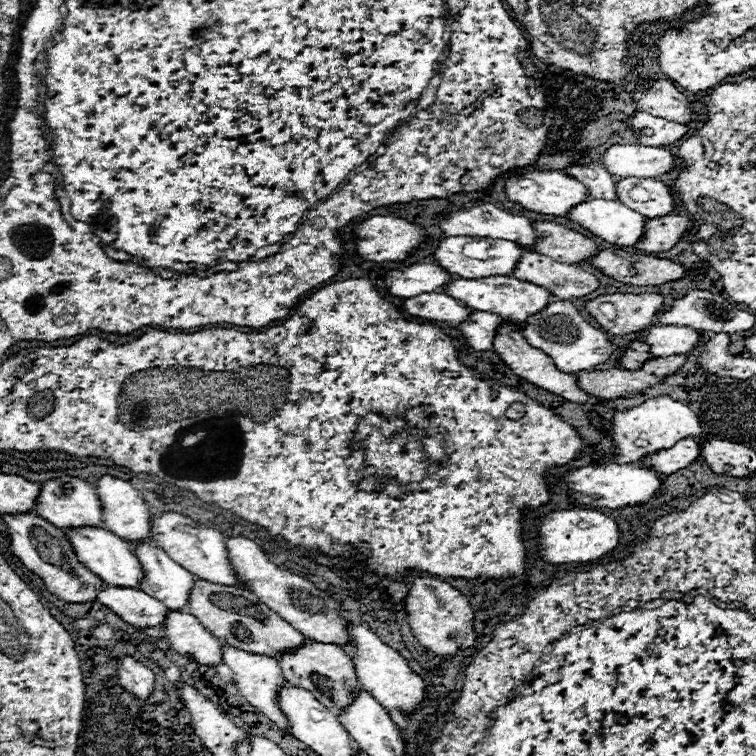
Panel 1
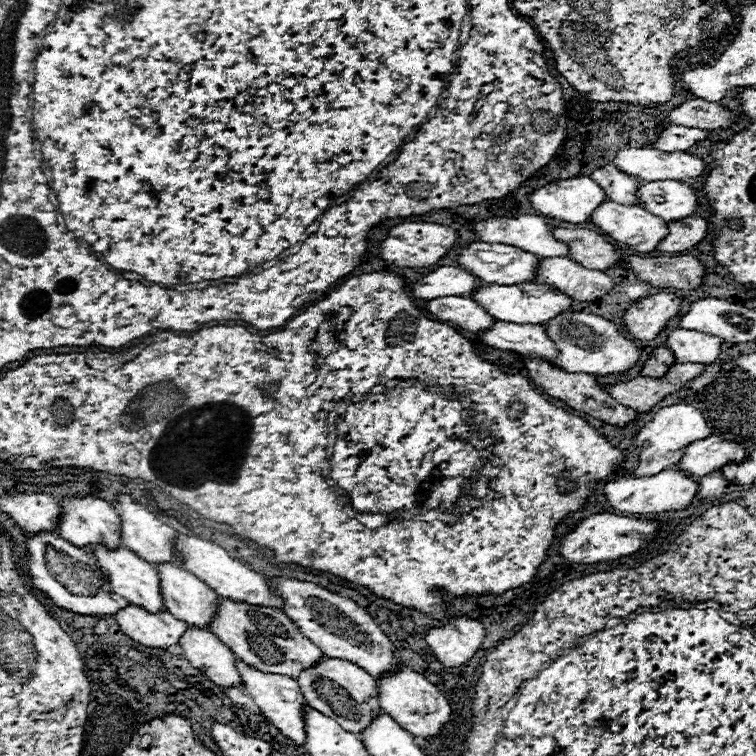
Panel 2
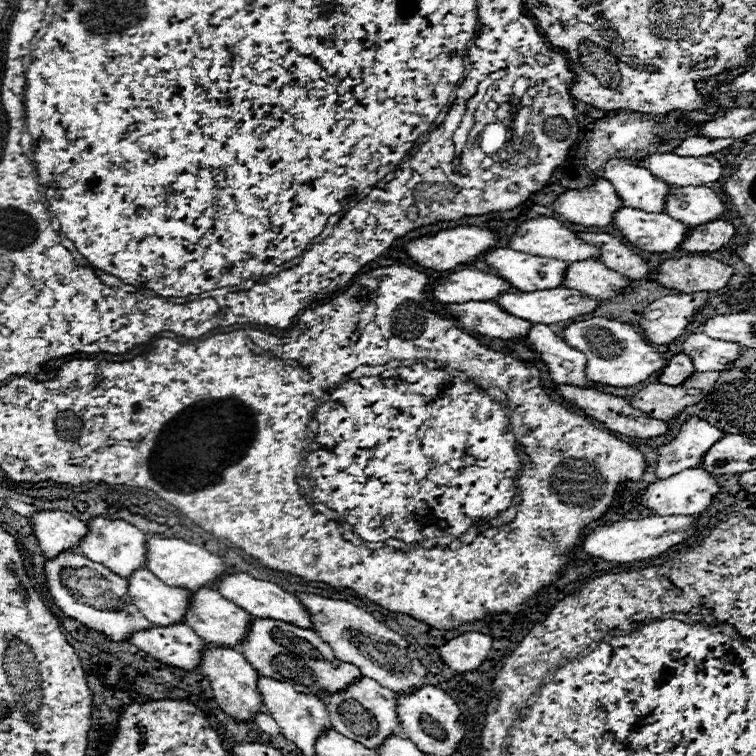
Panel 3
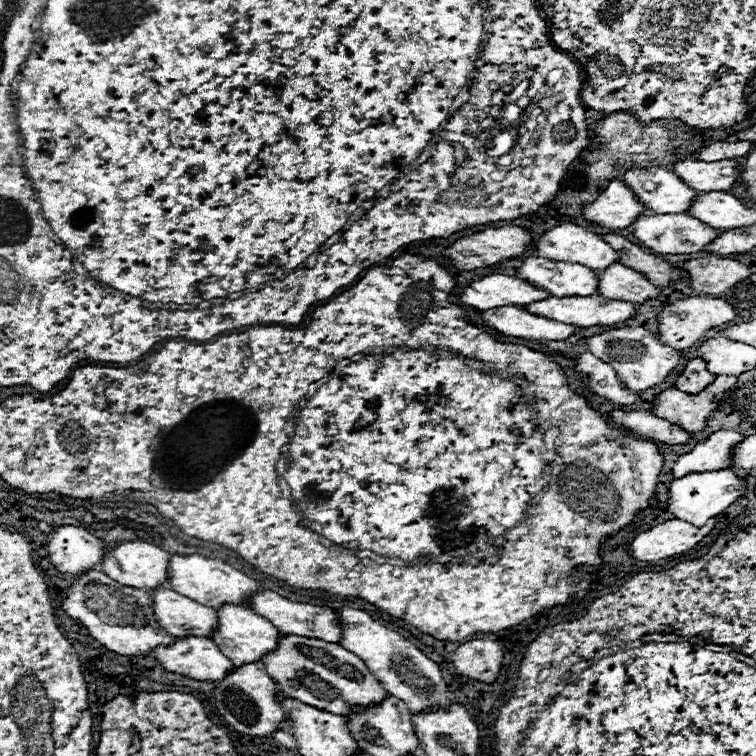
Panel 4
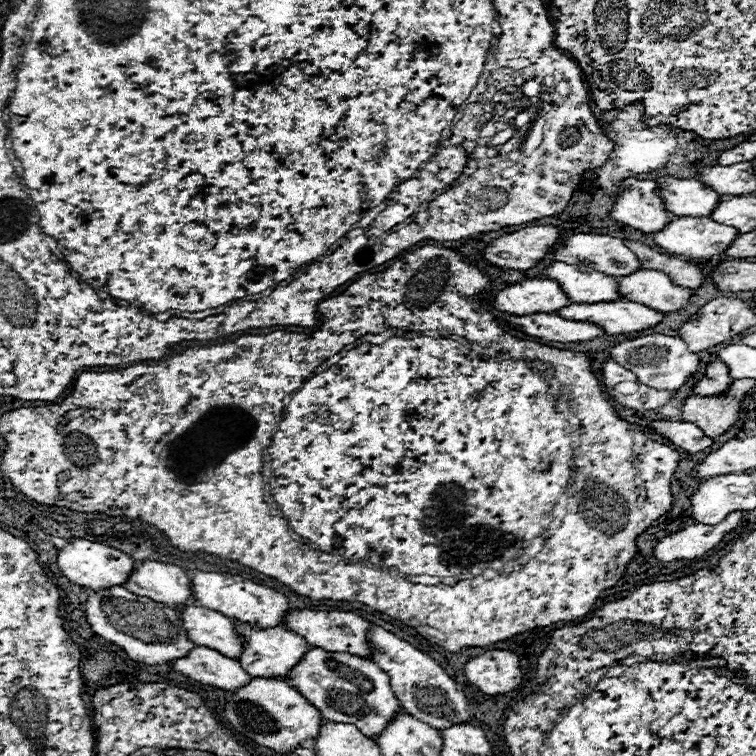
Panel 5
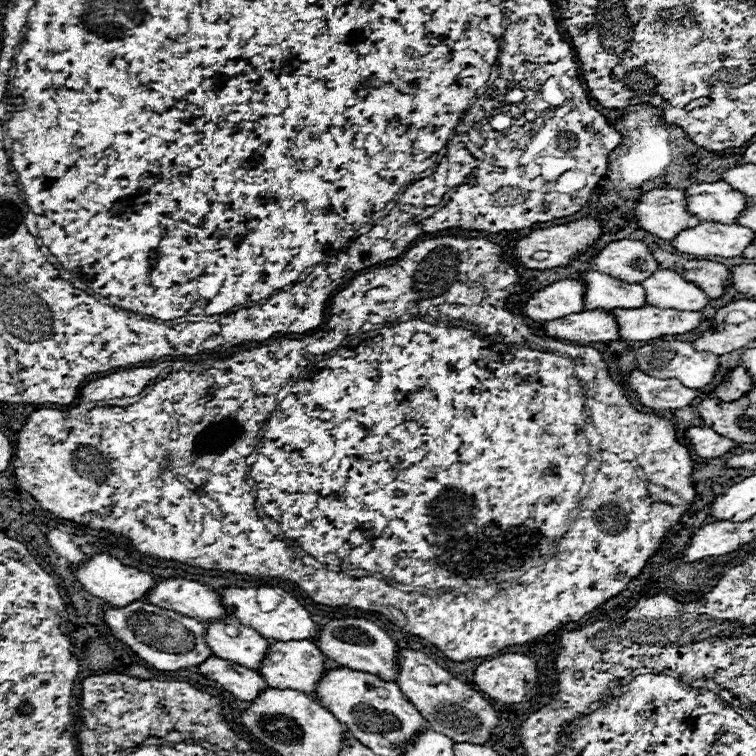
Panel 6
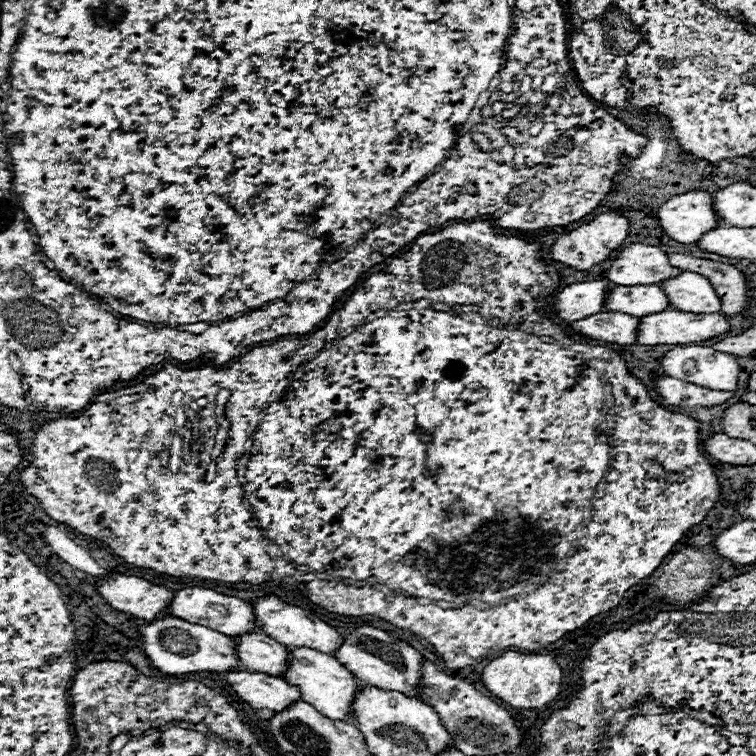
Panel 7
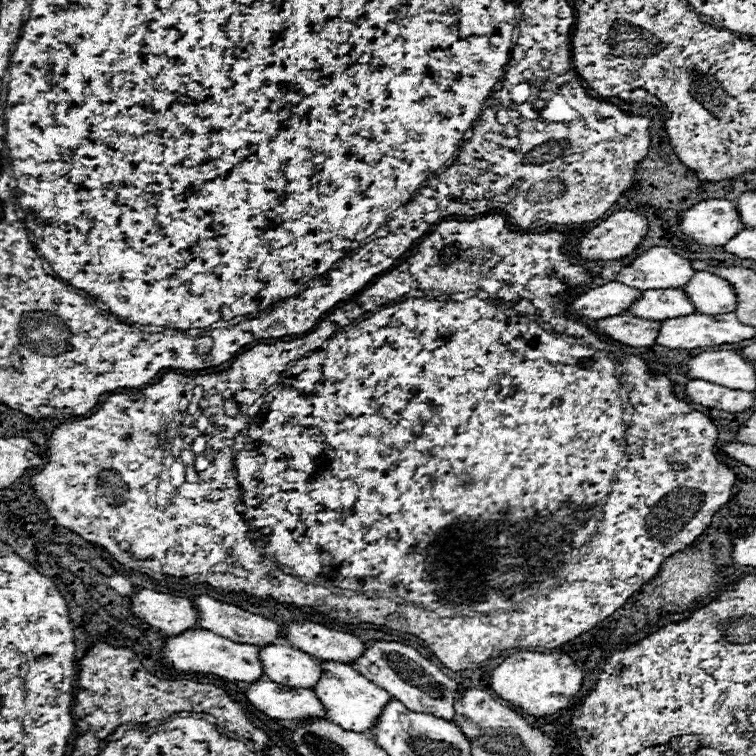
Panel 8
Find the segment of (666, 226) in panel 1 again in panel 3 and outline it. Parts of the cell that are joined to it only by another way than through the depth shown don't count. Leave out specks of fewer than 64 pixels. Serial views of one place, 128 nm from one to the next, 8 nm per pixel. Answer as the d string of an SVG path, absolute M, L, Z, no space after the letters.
M712 220L702 226L694 226L694 230L680 244L686 252L714 252L726 246L736 234L734 226L724 220Z

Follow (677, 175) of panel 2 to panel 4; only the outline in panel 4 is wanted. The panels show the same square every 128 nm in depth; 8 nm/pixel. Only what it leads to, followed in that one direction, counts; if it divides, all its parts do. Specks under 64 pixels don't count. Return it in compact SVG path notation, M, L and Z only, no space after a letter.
M680 160L672 166L672 172L678 172L690 188L696 192L712 192L712 190L730 190L738 180L738 164L732 160Z

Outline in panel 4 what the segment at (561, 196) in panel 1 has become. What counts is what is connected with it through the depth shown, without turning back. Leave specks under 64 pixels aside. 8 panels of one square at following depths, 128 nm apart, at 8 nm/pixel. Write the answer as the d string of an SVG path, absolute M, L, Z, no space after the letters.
M610 180L606 190L592 204L586 204L582 208L586 220L606 228L620 228L620 230L634 224L634 218L640 216L642 212L644 204L620 180Z

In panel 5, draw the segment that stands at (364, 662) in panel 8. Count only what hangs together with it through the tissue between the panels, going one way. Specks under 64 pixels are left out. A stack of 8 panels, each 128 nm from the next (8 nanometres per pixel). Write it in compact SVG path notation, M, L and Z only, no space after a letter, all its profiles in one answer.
M290 610L284 616L284 624L290 632L302 636L308 644L320 646L328 652L350 652L362 658L368 658L370 650L366 644L366 630L368 630L368 620L364 620L362 616L354 614L354 612L326 612L326 610Z

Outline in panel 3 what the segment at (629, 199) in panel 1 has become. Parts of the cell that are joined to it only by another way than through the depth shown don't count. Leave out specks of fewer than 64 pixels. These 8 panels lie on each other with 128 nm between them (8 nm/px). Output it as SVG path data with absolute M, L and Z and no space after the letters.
M672 186L666 196L664 212L670 212L674 220L686 220L686 224L698 226L720 218L726 212L726 208L712 188Z

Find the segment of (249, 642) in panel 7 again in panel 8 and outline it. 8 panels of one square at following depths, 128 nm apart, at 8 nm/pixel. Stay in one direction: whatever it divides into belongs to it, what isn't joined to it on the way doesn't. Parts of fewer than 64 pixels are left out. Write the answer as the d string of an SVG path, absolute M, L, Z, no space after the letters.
M288 644L260 646L258 658L266 678L278 680L278 684L290 684L290 688L314 688L322 672L316 658Z

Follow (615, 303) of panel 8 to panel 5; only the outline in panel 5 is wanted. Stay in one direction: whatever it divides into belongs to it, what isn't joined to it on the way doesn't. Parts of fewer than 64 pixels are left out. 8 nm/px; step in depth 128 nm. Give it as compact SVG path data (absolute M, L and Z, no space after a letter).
M534 278L534 280L522 280L510 286L504 286L492 296L492 306L498 312L508 314L534 314L534 312L556 312L562 306L572 304L570 298L560 290L558 282L546 280L546 278Z

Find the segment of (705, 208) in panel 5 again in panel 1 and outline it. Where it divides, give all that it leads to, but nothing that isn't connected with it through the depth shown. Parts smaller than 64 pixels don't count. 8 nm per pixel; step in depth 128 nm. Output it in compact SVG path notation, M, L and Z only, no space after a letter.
M586 164L586 166L568 166L562 172L568 176L574 176L576 180L582 180L586 184L588 196L598 196L604 200L614 200L616 196L616 178L606 172L602 164Z

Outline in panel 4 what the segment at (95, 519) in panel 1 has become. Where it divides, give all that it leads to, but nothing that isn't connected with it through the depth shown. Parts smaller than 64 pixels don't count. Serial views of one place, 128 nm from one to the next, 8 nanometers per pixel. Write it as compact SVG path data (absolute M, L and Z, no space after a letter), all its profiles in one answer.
M126 540L118 542L116 546L106 544L106 556L102 556L102 572L106 572L112 580L118 580L120 584L142 590L166 586L166 566L168 566L168 552L146 540Z

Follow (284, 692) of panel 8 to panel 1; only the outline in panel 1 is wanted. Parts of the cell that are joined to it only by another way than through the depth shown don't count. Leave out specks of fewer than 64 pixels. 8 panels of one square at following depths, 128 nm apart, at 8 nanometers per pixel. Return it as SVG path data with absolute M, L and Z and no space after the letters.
M108 584L96 594L96 598L114 610L124 622L140 630L146 626L162 626L166 616L166 606L138 588L116 588Z

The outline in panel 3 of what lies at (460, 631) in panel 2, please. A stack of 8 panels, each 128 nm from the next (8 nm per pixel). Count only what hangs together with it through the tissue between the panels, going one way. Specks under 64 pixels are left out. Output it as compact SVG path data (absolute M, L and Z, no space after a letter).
M464 632L448 640L440 648L440 656L452 670L466 672L466 670L476 670L488 656L490 648L492 648L490 636L482 632Z

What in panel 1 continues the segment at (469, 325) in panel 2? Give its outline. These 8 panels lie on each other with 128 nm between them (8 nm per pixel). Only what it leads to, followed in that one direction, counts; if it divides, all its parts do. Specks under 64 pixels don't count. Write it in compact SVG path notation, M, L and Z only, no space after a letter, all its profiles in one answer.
M424 292L414 298L402 300L402 308L422 320L432 322L452 322L460 324L472 312L468 306L462 306L458 300L446 296L444 292Z

